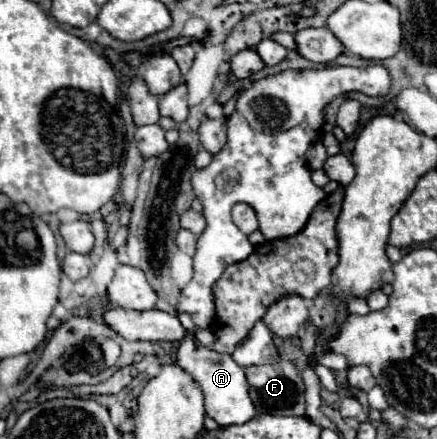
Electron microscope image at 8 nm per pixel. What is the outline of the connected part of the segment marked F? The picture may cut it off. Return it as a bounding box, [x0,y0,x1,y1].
[246,359,304,415]

